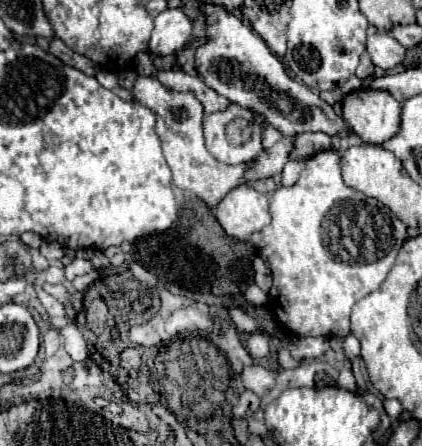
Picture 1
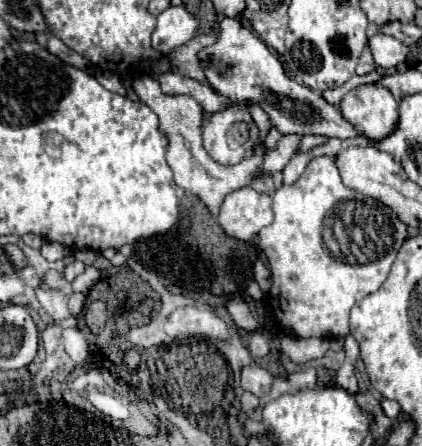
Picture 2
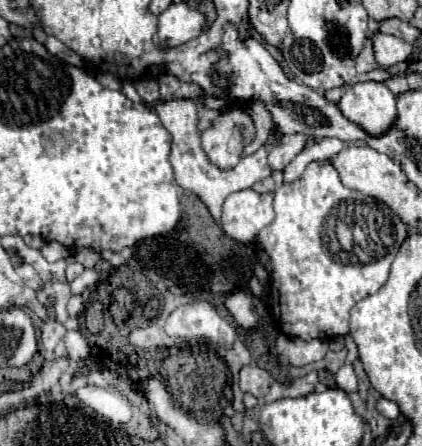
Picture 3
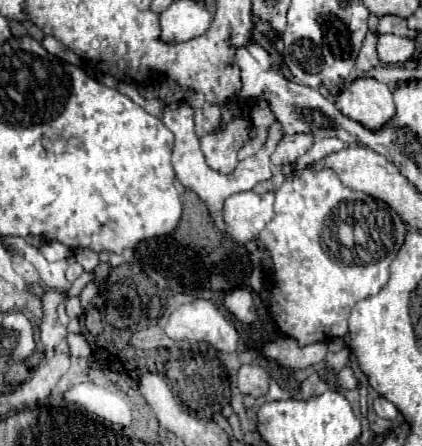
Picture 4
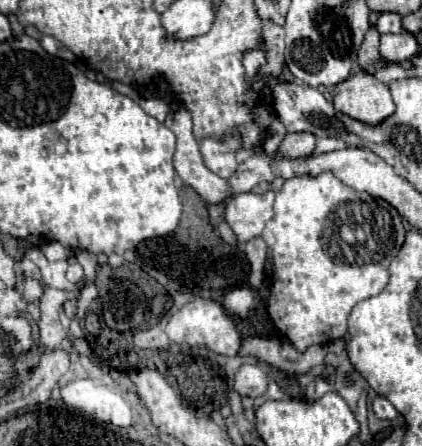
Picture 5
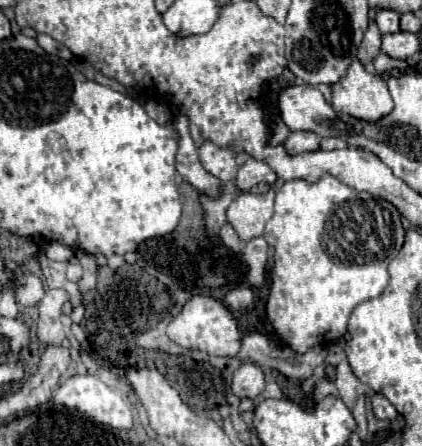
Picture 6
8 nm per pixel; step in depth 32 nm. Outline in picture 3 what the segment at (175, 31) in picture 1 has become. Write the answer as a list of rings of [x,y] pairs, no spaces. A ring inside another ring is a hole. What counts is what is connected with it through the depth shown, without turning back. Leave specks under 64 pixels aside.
[[[178,2],[166,8],[158,16],[156,44],[160,46],[180,46],[206,30],[206,14],[200,8],[192,8],[188,2]]]

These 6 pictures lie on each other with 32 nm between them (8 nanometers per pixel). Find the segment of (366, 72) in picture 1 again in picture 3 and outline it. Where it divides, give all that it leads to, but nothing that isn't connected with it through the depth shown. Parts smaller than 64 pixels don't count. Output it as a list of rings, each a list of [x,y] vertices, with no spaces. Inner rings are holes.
[[[368,38],[364,42],[364,48],[356,60],[356,70],[358,72],[370,72],[378,68],[378,62],[376,62],[376,56],[374,56],[374,44],[372,44],[372,38]]]

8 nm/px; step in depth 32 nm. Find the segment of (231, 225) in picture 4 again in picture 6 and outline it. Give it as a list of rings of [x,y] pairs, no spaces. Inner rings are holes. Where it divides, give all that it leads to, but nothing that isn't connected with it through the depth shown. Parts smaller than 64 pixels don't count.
[[[242,192],[228,208],[226,216],[232,228],[238,232],[242,242],[248,242],[256,236],[262,236],[266,222],[272,218],[274,206],[274,192],[266,194],[252,194]]]

